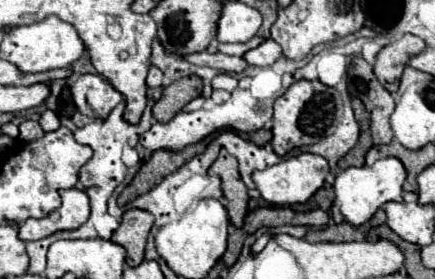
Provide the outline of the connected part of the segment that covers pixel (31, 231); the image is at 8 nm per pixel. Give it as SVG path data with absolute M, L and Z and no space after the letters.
M81 188L61 192L63 204L43 218L29 218L19 224L19 238L23 242L47 238L59 230L75 230L89 218L89 196Z

